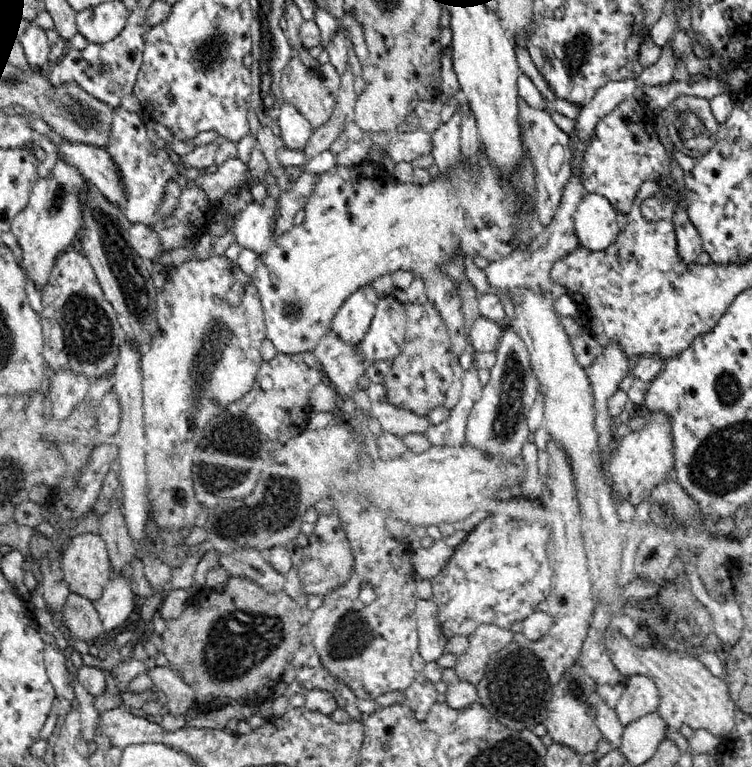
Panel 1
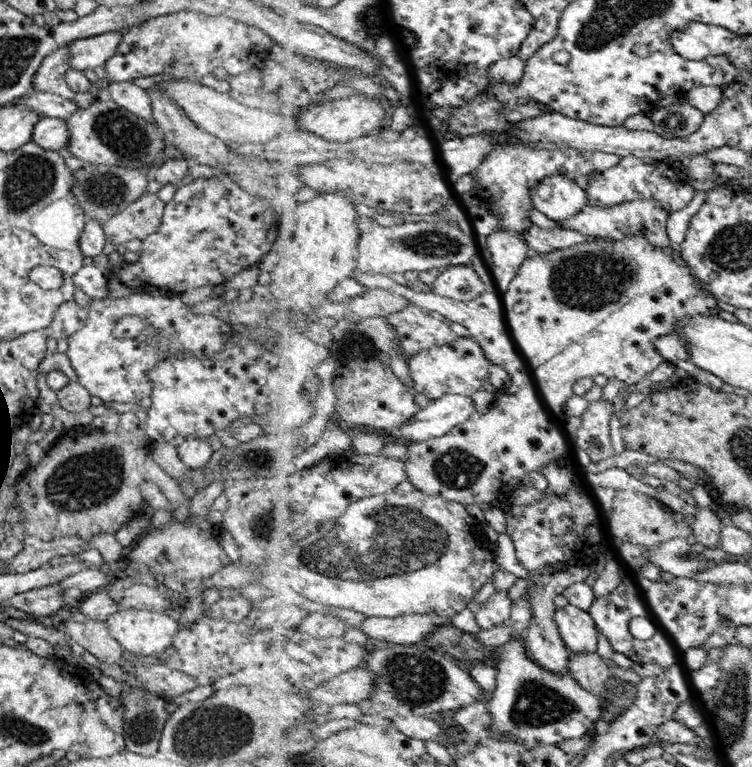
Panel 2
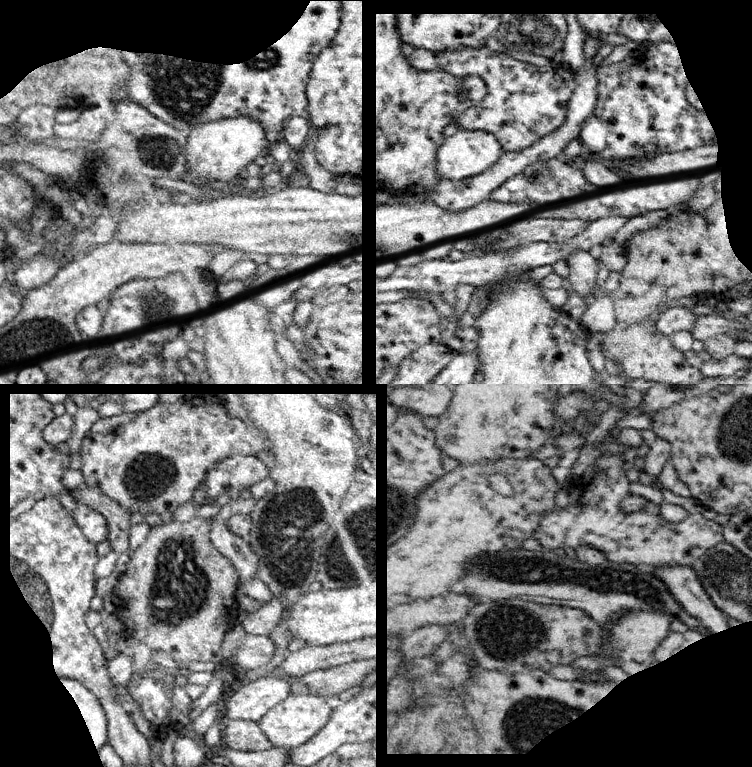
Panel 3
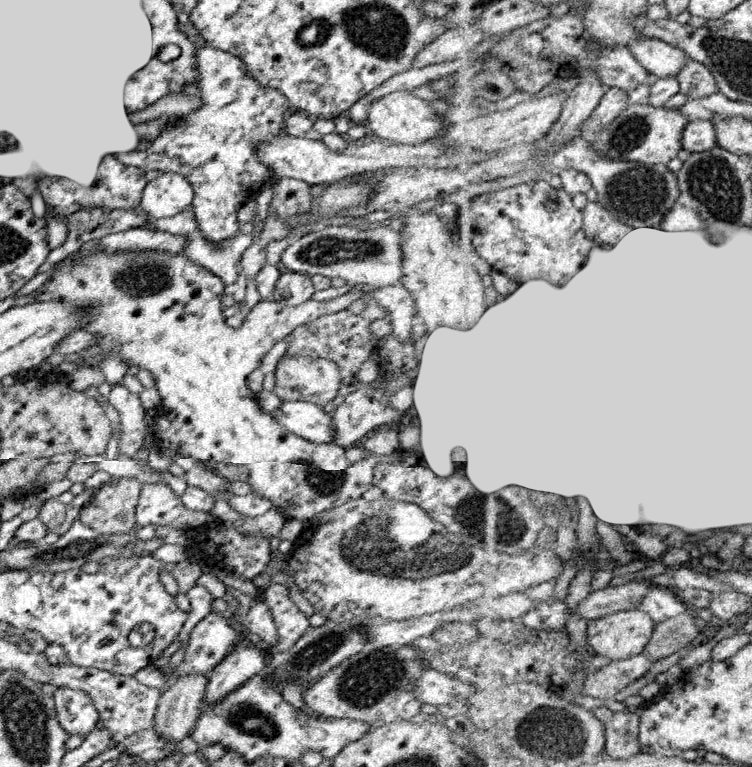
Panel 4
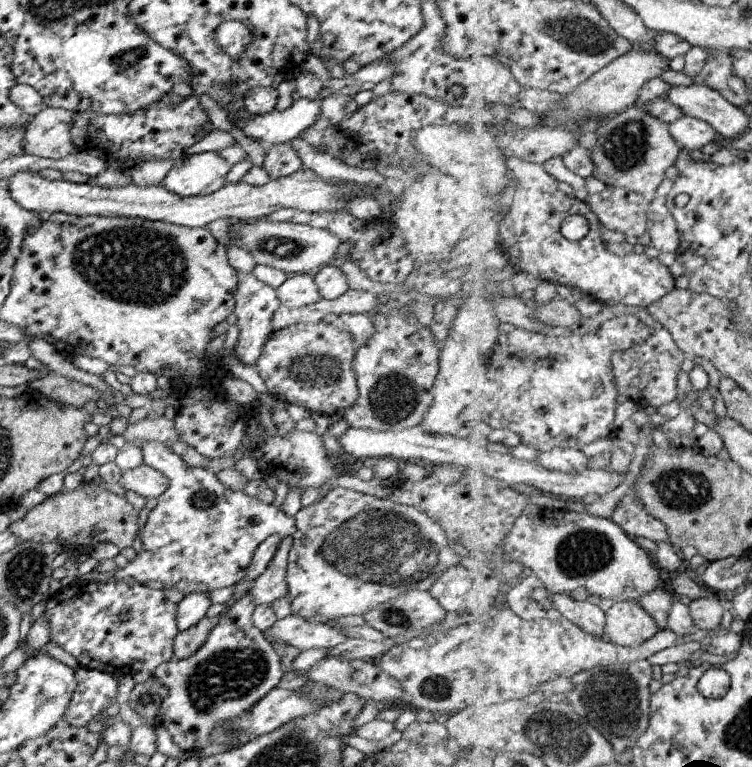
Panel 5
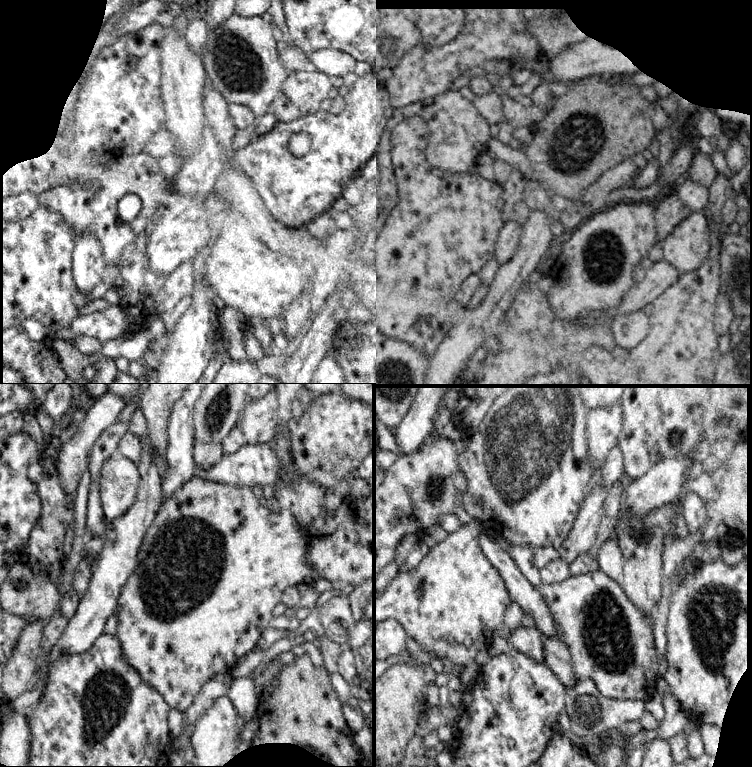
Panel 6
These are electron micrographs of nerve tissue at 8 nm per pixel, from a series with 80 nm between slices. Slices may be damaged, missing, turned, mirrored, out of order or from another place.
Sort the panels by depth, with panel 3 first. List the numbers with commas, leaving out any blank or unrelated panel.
3, 1, 4, 2, 6, 5

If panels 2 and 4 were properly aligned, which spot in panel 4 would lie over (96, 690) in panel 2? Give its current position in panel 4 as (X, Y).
(670, 690)

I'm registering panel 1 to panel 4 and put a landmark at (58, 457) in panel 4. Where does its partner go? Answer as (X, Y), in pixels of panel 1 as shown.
(357, 70)

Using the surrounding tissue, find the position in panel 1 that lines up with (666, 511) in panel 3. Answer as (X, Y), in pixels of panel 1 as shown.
(156, 156)

